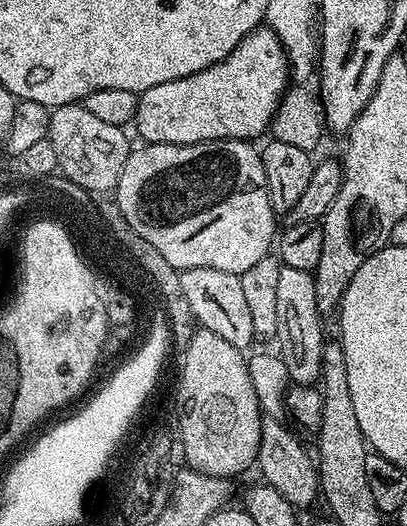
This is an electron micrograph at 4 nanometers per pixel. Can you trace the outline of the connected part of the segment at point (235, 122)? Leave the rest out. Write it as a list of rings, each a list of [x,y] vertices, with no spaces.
[[[259,26],[242,39],[240,46],[236,46],[228,58],[188,78],[160,82],[160,86],[141,92],[132,124],[138,127],[139,134],[143,136],[141,139],[147,144],[200,144],[203,140],[254,142],[257,136],[267,135],[290,79],[290,63],[286,61],[286,51],[280,38],[276,38],[269,26]]]

